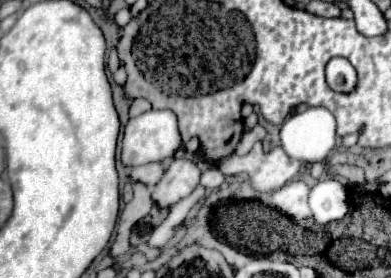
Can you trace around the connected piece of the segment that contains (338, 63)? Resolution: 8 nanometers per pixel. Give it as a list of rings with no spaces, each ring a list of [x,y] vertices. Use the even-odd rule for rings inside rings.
[[[333,57],[327,63],[327,83],[333,91],[341,91],[341,93],[353,89],[353,85],[357,83],[353,65],[349,65],[349,61],[343,57]]]

